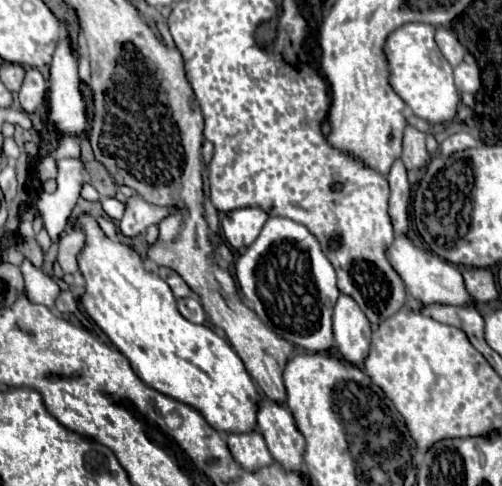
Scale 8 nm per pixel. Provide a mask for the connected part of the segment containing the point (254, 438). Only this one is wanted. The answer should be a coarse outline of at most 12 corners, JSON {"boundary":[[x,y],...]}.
{"boundary":[[228,433],[226,443],[244,469],[260,469],[274,459],[264,435]]}

